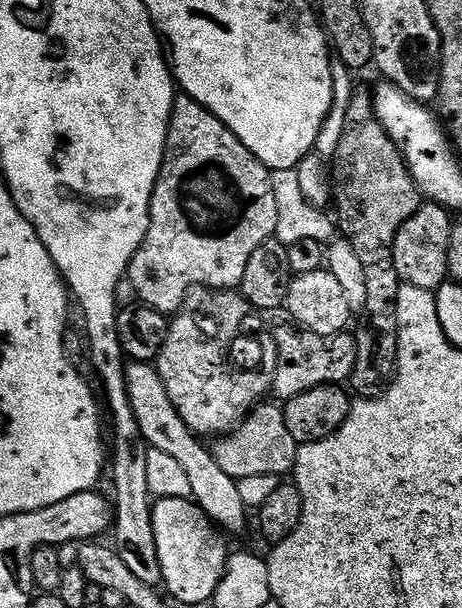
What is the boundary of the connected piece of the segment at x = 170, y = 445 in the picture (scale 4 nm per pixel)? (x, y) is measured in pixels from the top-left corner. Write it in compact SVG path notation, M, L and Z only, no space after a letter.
M128 362L125 389L129 393L129 405L133 405L133 411L137 413L137 423L141 425L141 433L145 437L147 446L169 453L169 457L176 458L184 466L193 488L191 498L195 500L195 504L210 517L216 527L224 532L245 530L249 509L241 501L237 480L221 470L221 465L217 465L212 448L208 444L206 447L203 444L206 442L191 431L189 425L185 425L185 421L179 415L178 409L173 405L165 389L155 364Z

